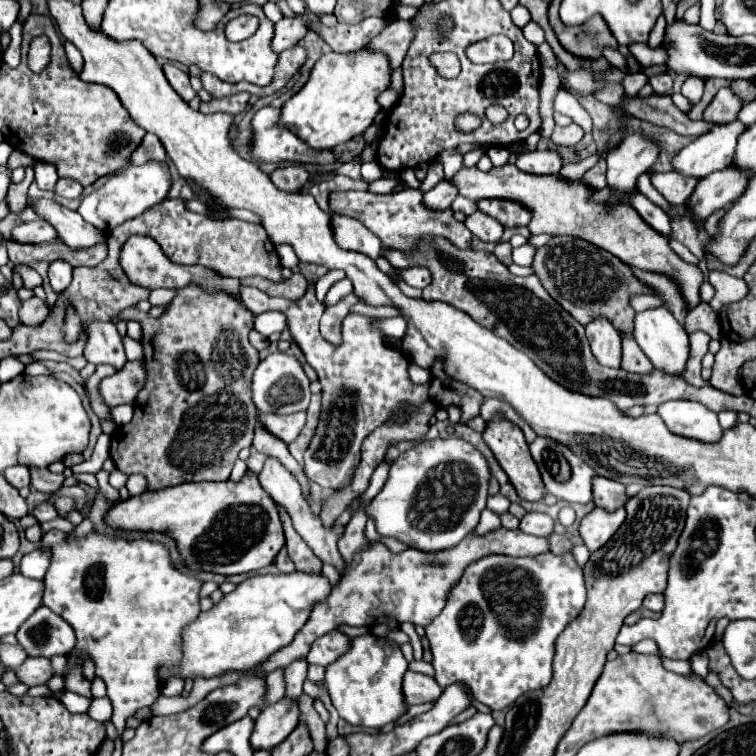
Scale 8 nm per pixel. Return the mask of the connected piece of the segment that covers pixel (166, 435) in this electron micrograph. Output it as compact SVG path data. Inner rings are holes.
M187 286L183 290L177 290L175 298L169 302L167 310L159 318L151 318L147 314L139 314L135 318L143 326L141 346L143 346L143 362L145 362L145 370L147 370L145 386L139 392L149 392L149 394L147 394L147 398L137 398L137 402L133 404L135 406L133 420L125 426L117 426L111 434L111 458L117 466L117 470L121 470L123 474L143 474L149 480L151 490L177 486L177 484L183 484L183 482L207 482L207 480L225 482L225 480L229 480L231 468L233 468L233 464L239 456L239 450L251 446L253 428L255 428L255 422L257 422L257 408L255 408L253 398L251 398L251 378L253 378L253 372L259 364L259 354L247 340L247 334L253 328L253 316L249 312L245 312L245 308L229 294L223 294L223 292L205 294L195 286L193 288Z

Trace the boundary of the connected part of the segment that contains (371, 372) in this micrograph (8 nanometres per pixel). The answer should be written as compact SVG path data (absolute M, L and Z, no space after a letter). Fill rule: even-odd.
M243 286L241 298L255 314L279 310L287 316L287 328L291 330L293 340L301 346L309 366L319 374L319 382L323 386L323 412L317 432L305 452L305 474L309 480L323 488L337 490L347 486L361 460L363 440L375 428L393 418L397 418L399 424L407 424L411 414L429 402L429 382L411 382L407 376L407 356L401 350L391 348L383 340L383 334L371 328L367 316L345 316L341 346L333 346L323 340L319 334L319 318L325 310L325 304L315 298L313 286L309 286L307 294L295 302L285 298L271 298L249 286Z

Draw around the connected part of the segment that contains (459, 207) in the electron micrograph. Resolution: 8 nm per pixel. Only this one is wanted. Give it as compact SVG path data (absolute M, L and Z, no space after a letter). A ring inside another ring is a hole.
M457 196L457 200L453 200L453 204L451 204L451 210L463 212L465 216L469 216L477 210L477 206L475 206L473 200L465 200L465 196Z

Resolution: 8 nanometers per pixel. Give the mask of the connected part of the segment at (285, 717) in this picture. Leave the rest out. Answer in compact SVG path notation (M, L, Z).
M279 700L273 706L265 706L255 720L255 730L251 734L251 748L253 750L271 750L281 740L285 740L299 722L297 702Z

